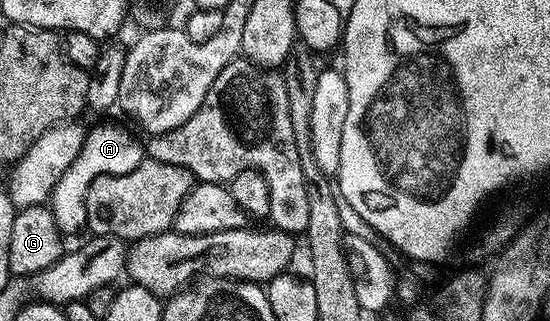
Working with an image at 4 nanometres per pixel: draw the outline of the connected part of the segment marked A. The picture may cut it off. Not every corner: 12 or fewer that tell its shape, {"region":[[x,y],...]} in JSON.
{"region":[[102,123],[51,192],[61,234],[87,228],[95,177],[122,176],[146,158],[128,129]]}

